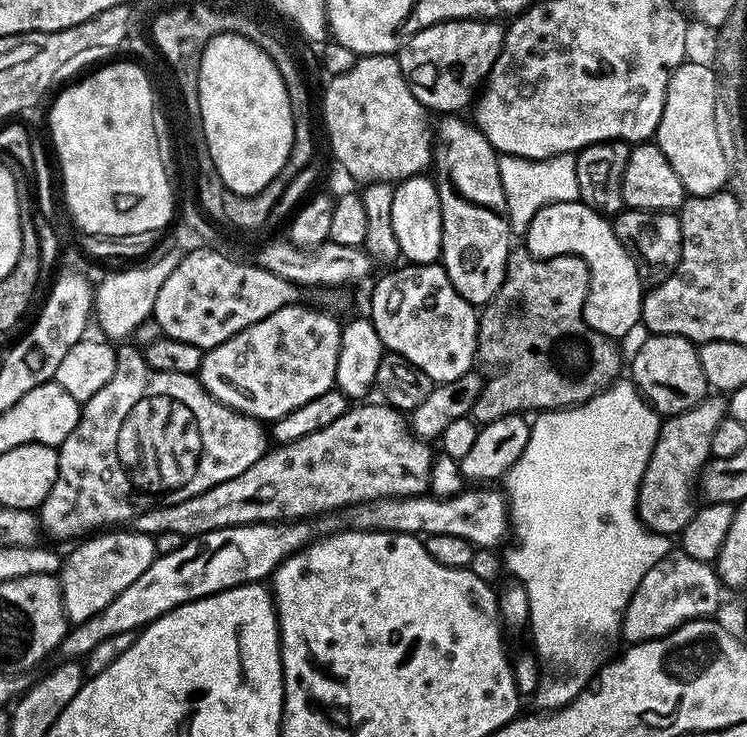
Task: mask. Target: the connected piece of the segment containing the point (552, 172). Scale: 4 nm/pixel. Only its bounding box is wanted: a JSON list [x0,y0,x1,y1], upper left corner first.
[500,154,578,234]

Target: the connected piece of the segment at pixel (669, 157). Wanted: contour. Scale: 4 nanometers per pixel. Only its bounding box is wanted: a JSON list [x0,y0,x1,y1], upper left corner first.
[654,62,728,196]

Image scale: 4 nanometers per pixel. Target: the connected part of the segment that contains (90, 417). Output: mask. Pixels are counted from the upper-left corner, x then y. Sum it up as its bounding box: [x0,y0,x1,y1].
[38,343,270,540]

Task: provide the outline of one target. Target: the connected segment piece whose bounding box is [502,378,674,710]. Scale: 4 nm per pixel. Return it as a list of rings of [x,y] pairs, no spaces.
[[[620,378],[616,383],[611,384],[605,392],[598,393],[594,398],[590,398],[584,404],[577,404],[571,408],[562,408],[559,411],[541,411],[537,415],[536,421],[533,422],[532,428],[527,429],[528,441],[526,450],[512,463],[512,468],[508,475],[503,477],[502,488],[506,493],[508,501],[508,514],[510,517],[510,543],[507,545],[508,553],[505,554],[504,560],[508,563],[508,568],[513,572],[515,579],[526,590],[526,598],[530,602],[528,611],[528,624],[532,628],[532,640],[536,643],[534,647],[535,655],[538,657],[541,665],[548,668],[552,673],[545,675],[541,679],[540,687],[534,693],[537,709],[555,710],[565,708],[582,689],[584,689],[589,680],[592,679],[597,671],[596,655],[600,652],[600,639],[603,636],[616,636],[620,631],[620,624],[623,622],[624,612],[631,596],[646,576],[646,572],[665,554],[671,552],[674,548],[673,541],[667,536],[661,536],[659,532],[652,532],[646,527],[639,516],[636,515],[636,499],[638,490],[642,482],[642,474],[646,470],[646,462],[650,462],[650,454],[656,445],[656,439],[660,436],[660,425],[662,417],[643,396],[640,395],[640,389],[632,383],[631,379]]]

